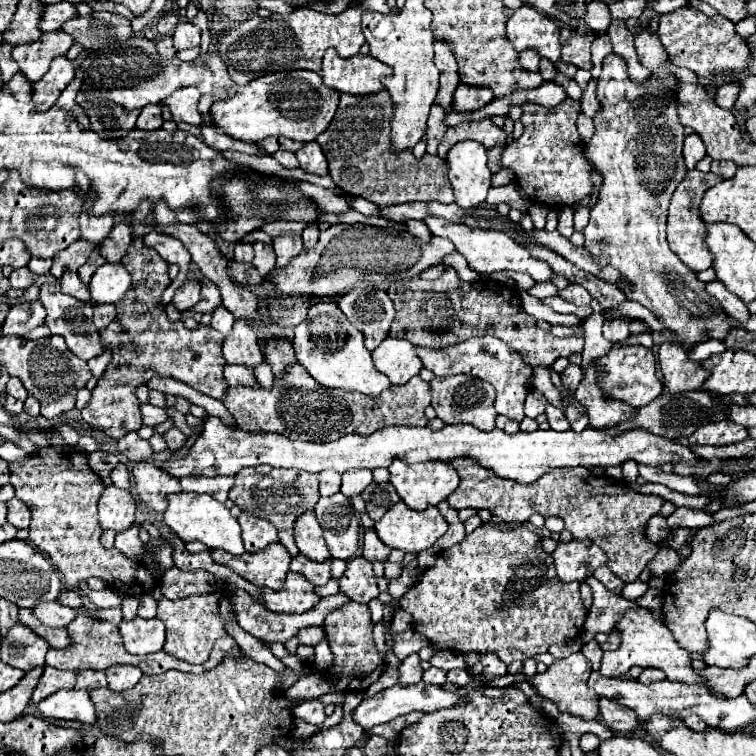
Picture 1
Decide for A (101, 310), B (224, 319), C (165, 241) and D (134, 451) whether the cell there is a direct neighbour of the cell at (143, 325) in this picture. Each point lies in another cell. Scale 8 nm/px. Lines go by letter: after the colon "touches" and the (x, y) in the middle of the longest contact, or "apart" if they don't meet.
A: touches (113, 320)
B: touches (216, 330)
C: touches (155, 251)
D: touches (126, 433)

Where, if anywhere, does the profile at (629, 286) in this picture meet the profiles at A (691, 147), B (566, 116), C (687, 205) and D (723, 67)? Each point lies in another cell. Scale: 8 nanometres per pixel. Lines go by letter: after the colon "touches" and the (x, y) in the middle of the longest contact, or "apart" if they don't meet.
A: touches (682, 154)
B: touches (585, 156)
C: touches (666, 228)
D: touches (672, 60)

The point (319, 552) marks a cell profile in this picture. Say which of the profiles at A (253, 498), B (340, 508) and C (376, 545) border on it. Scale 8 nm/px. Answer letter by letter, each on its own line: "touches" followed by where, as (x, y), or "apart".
A: touches (293, 528)
B: touches (322, 533)
C: apart

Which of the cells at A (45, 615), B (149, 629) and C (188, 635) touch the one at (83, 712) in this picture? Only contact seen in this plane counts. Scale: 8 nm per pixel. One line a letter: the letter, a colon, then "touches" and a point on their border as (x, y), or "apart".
A: apart
B: apart
C: apart

